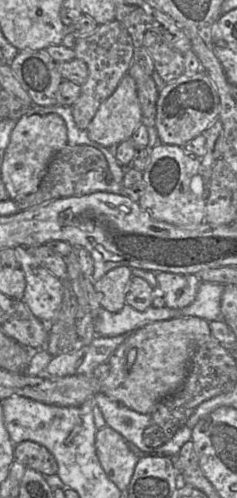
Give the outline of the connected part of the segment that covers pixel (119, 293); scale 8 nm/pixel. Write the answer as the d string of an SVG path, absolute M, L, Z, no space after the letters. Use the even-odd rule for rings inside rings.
M121 266L110 270L93 283L102 308L111 313L117 313L124 307L126 291L132 276L132 268Z

